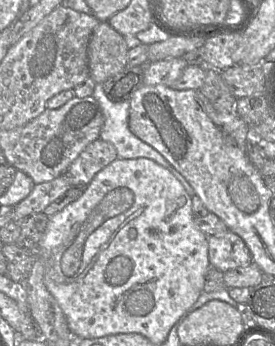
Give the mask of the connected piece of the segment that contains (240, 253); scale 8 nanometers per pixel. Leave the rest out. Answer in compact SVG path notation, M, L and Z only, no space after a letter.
M231 231L208 237L208 246L211 268L223 273L253 263L252 254L246 243Z

